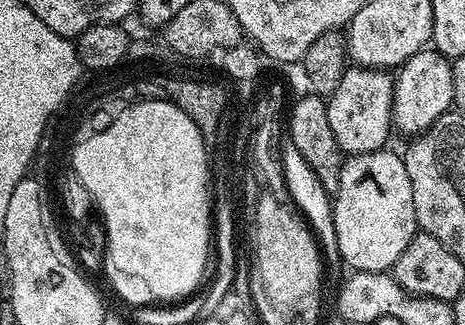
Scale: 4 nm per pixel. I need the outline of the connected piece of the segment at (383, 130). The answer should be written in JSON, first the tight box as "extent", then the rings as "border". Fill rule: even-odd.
{"extent":[327,67,393,154],"border":[[[364,67],[346,68],[343,79],[339,79],[339,87],[327,98],[327,119],[331,122],[331,132],[335,134],[335,143],[342,154],[370,153],[376,149],[386,148],[385,141],[393,129],[393,82],[392,72],[384,69],[366,69]]]}

